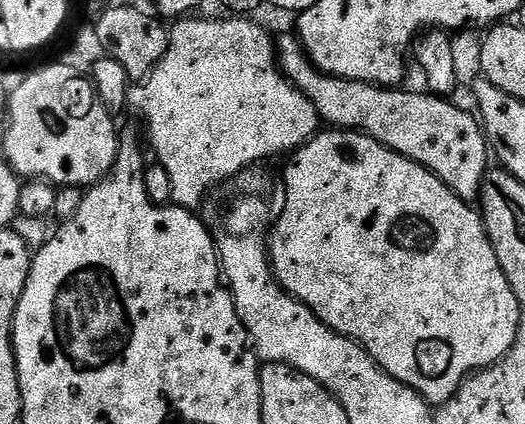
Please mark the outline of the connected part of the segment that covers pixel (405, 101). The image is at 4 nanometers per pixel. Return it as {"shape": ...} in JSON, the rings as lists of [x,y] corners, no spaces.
{"shape":[[[295,35],[275,41],[280,71],[310,100],[325,125],[336,130],[365,132],[382,146],[429,168],[454,194],[463,200],[480,199],[484,175],[490,170],[490,145],[475,115],[451,104],[451,99],[427,91],[400,92],[396,86],[343,80],[319,72]]]}

